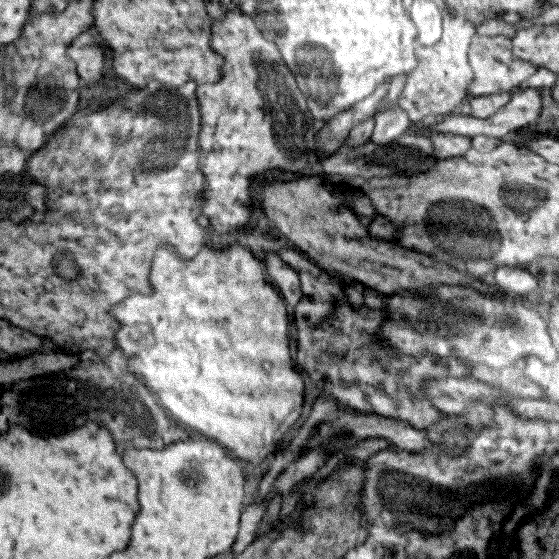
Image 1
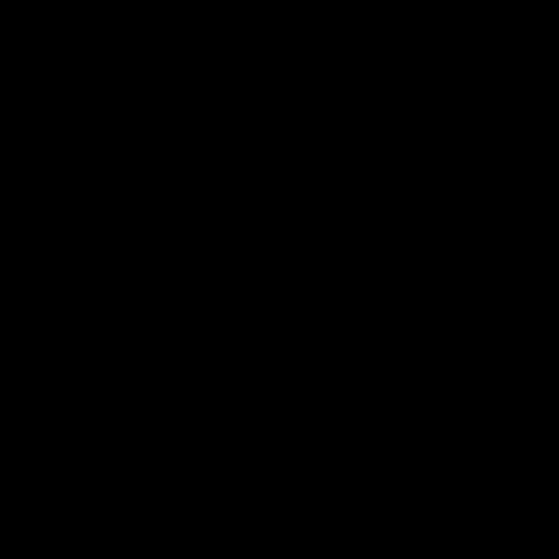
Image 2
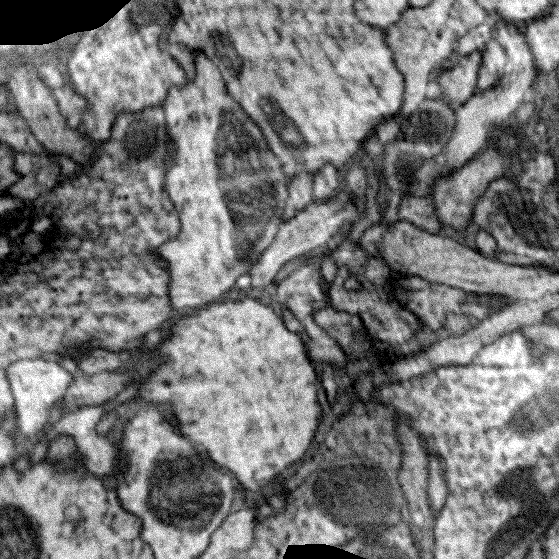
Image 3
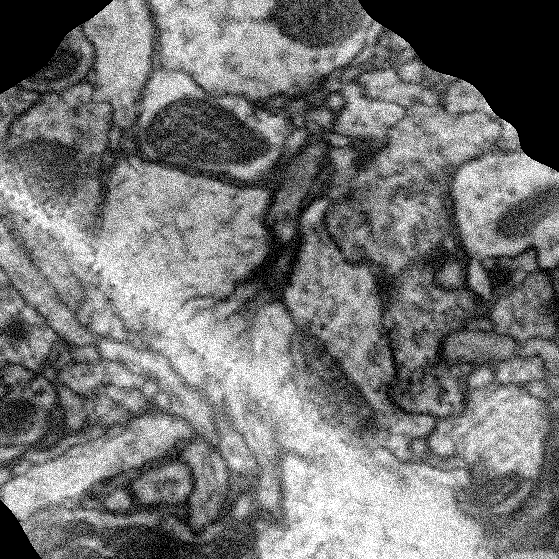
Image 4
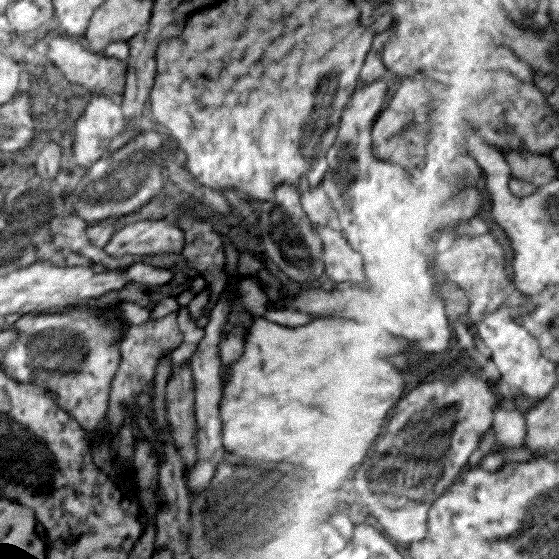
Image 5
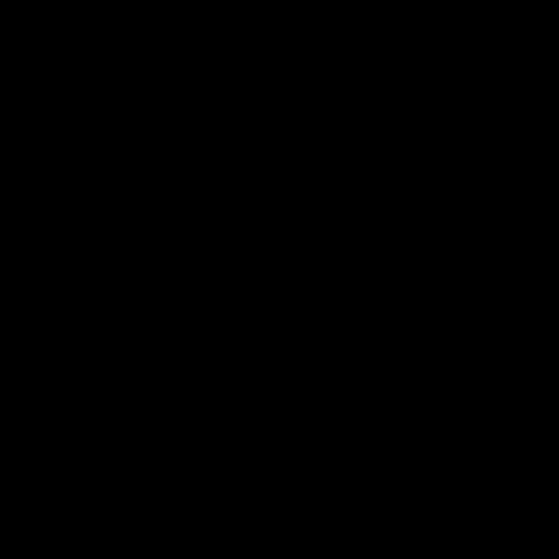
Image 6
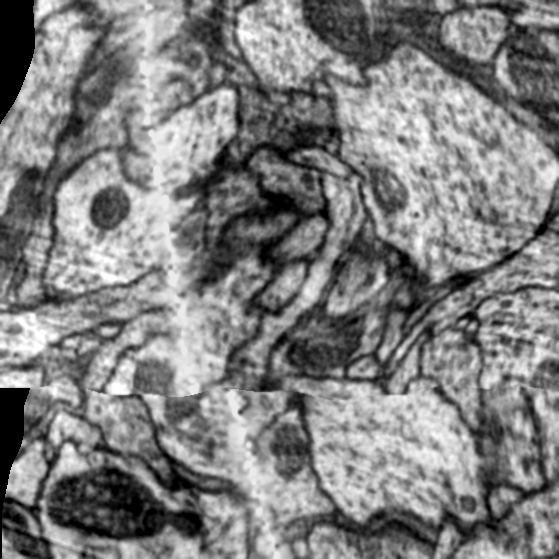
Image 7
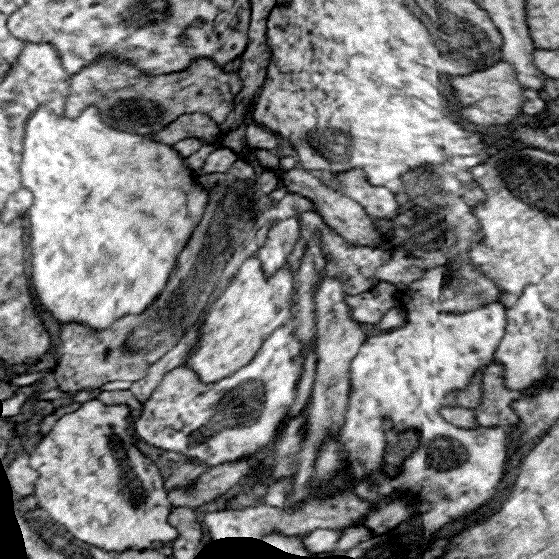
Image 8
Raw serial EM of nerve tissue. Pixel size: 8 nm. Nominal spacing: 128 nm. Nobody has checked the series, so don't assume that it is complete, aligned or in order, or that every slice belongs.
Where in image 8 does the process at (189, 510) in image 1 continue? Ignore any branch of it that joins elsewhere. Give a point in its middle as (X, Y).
(229, 419)

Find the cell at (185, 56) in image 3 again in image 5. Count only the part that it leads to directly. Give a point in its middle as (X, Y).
(372, 69)

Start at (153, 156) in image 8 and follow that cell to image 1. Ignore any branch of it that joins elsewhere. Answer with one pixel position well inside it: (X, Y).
(216, 344)

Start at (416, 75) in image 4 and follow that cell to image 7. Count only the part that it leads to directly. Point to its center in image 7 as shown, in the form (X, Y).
(73, 347)

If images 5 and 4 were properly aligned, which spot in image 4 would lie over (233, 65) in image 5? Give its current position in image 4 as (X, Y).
(343, 541)

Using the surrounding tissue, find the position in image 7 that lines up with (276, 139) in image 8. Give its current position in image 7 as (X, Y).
(393, 288)

